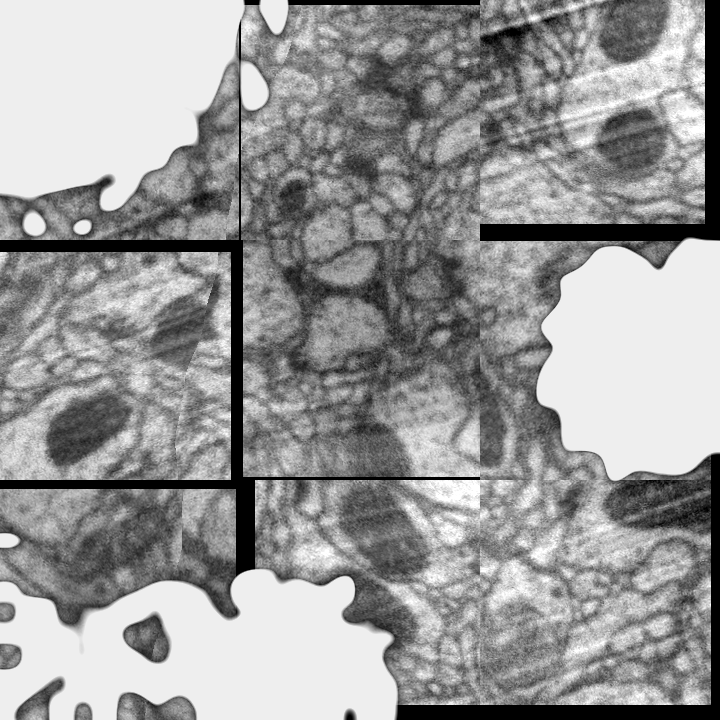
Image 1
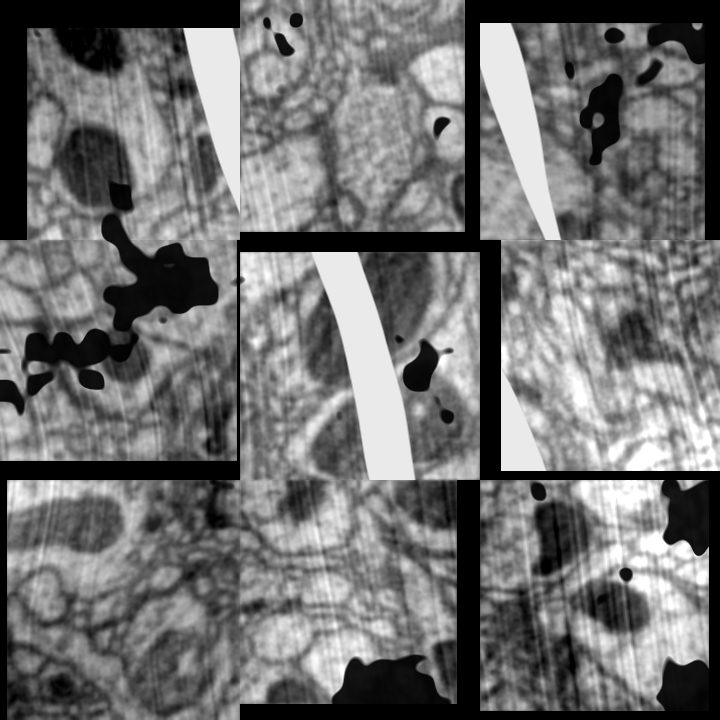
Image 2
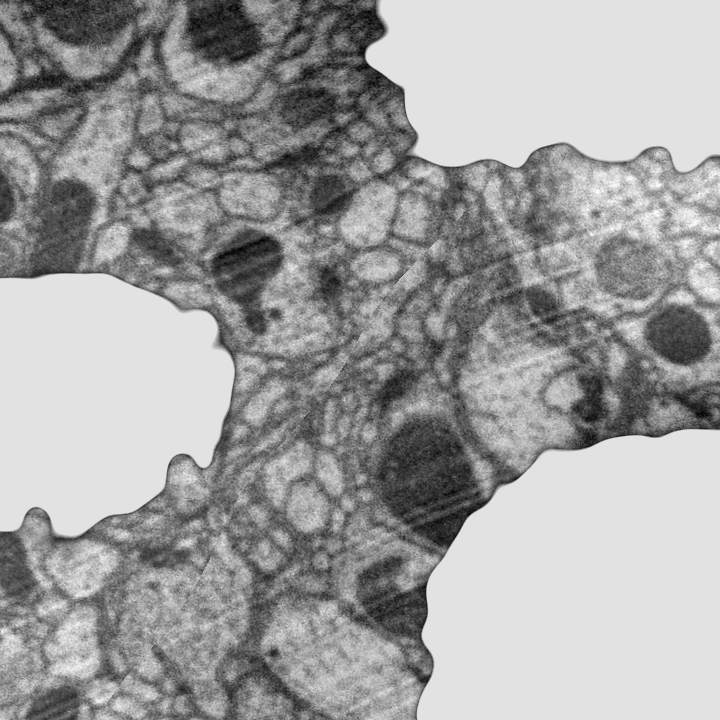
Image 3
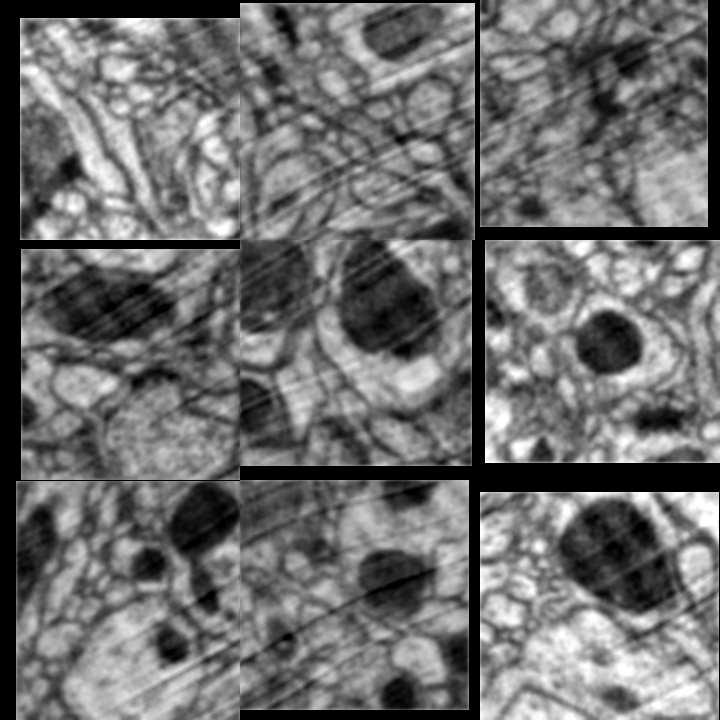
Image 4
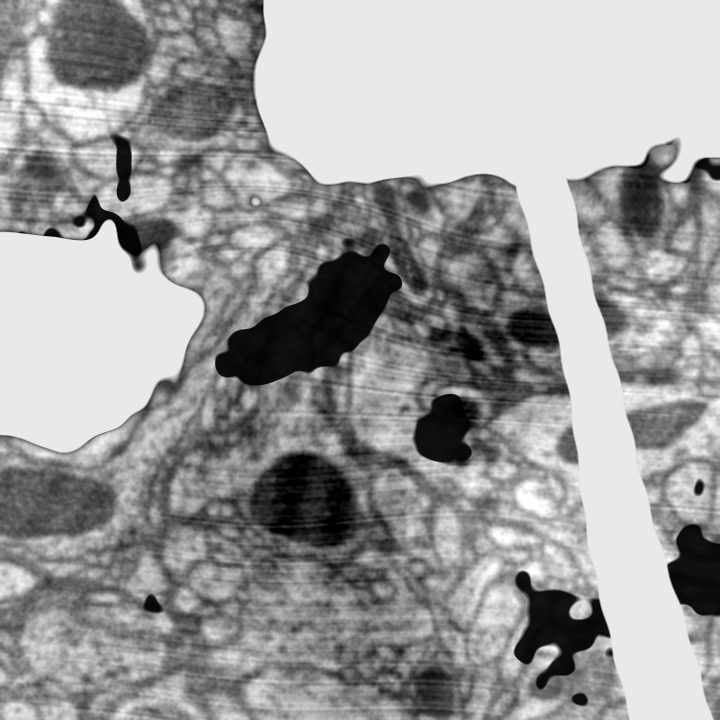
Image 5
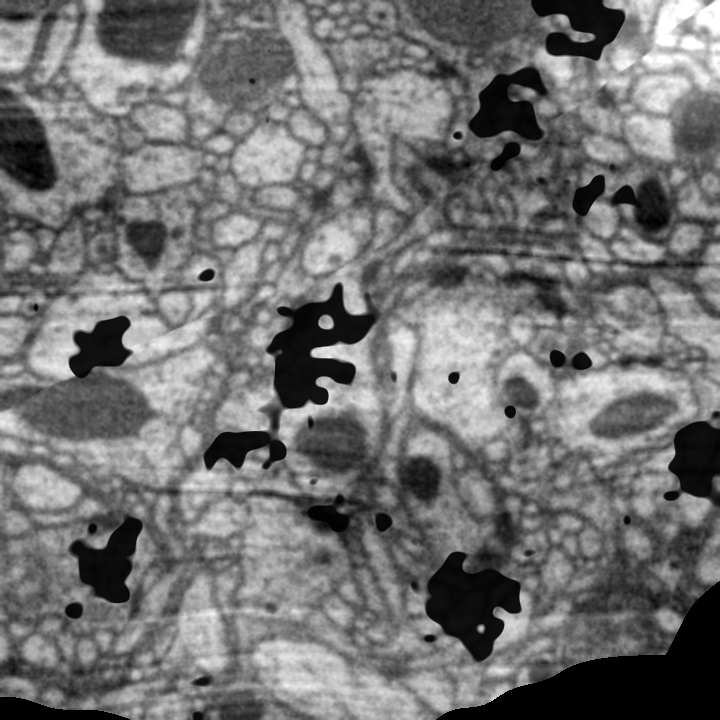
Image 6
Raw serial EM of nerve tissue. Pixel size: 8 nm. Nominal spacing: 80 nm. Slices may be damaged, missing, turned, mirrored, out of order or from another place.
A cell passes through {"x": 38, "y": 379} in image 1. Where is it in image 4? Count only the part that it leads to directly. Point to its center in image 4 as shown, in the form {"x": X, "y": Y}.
{"x": 64, "y": 640}

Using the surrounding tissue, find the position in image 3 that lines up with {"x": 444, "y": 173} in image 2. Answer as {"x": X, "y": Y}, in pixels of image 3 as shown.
{"x": 92, "y": 681}

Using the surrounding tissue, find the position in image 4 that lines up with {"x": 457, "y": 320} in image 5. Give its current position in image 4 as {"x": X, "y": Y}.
{"x": 535, "y": 342}

